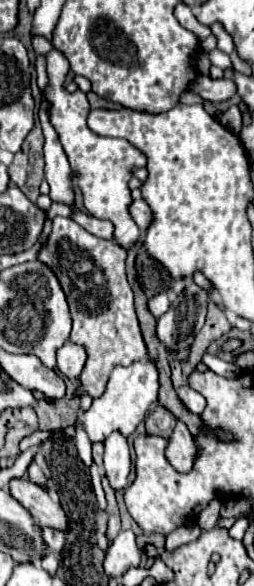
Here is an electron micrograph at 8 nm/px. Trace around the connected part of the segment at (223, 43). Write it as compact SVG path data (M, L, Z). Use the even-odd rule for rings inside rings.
M220 23L211 26L212 34L217 38L217 48L226 54L230 54L235 46L232 37L225 31Z

